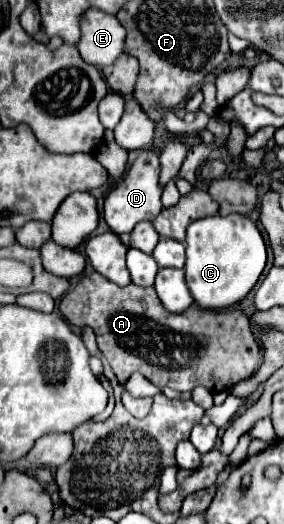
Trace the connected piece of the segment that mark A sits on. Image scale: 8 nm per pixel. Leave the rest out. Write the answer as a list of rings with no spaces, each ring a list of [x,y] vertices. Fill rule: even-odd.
[[[98,272],[82,274],[78,284],[62,296],[60,312],[70,324],[90,326],[96,332],[98,348],[110,362],[120,386],[140,366],[152,366],[152,370],[160,370],[156,378],[148,378],[152,384],[170,386],[178,392],[190,392],[196,386],[222,392],[252,376],[262,362],[260,346],[242,310],[214,312],[190,306],[182,314],[172,314],[160,304],[154,288],[140,288],[136,284],[120,288]]]

